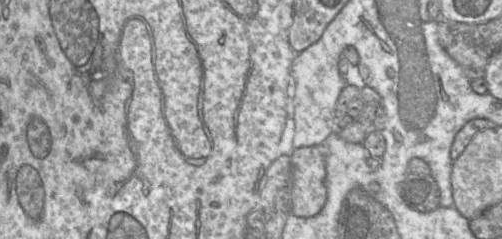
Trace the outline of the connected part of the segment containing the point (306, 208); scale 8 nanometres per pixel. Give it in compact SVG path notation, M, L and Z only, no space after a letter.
M322 146L301 147L291 154L293 166L291 213L297 217L308 218L317 215L327 200L325 155Z

